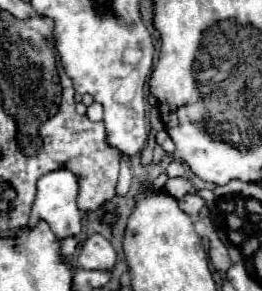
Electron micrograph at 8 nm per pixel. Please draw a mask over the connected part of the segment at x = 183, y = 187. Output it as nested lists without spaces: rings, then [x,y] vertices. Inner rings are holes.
[[[170,177],[168,183],[164,185],[164,189],[166,189],[170,195],[174,195],[176,199],[180,199],[180,197],[184,197],[186,193],[192,191],[192,183],[190,183],[186,177]]]

